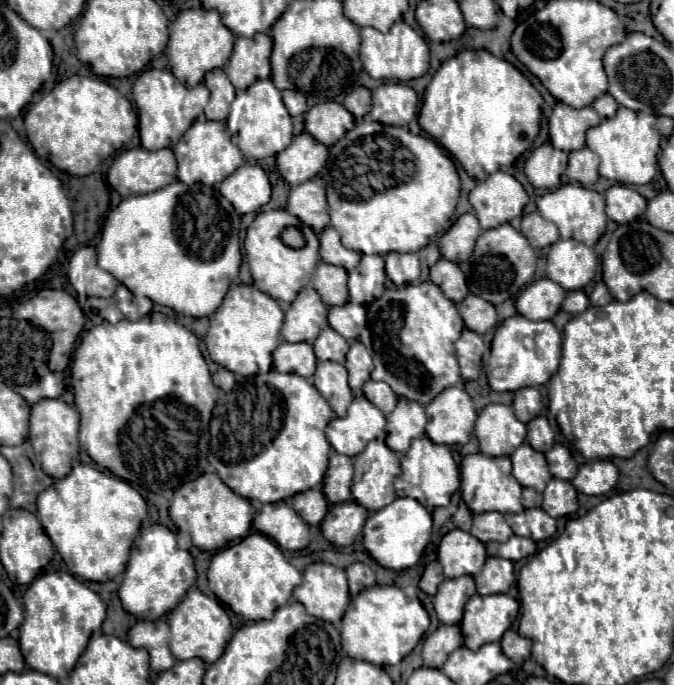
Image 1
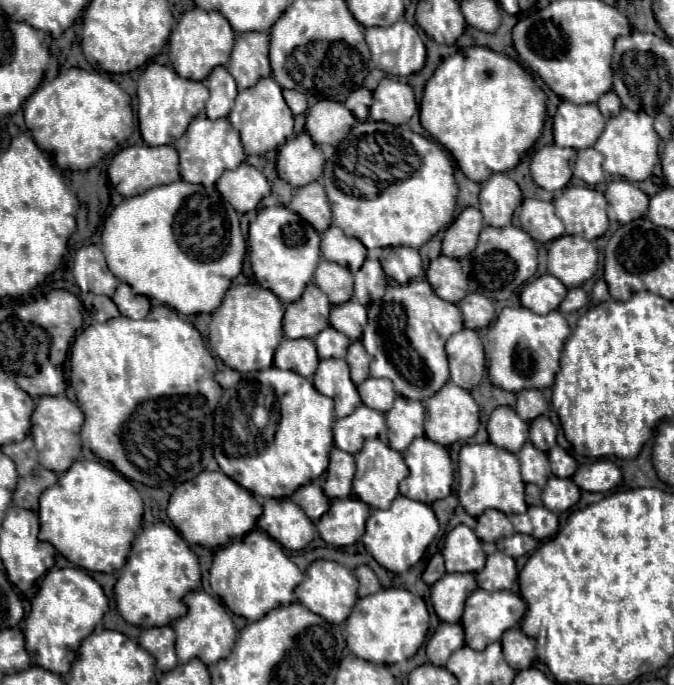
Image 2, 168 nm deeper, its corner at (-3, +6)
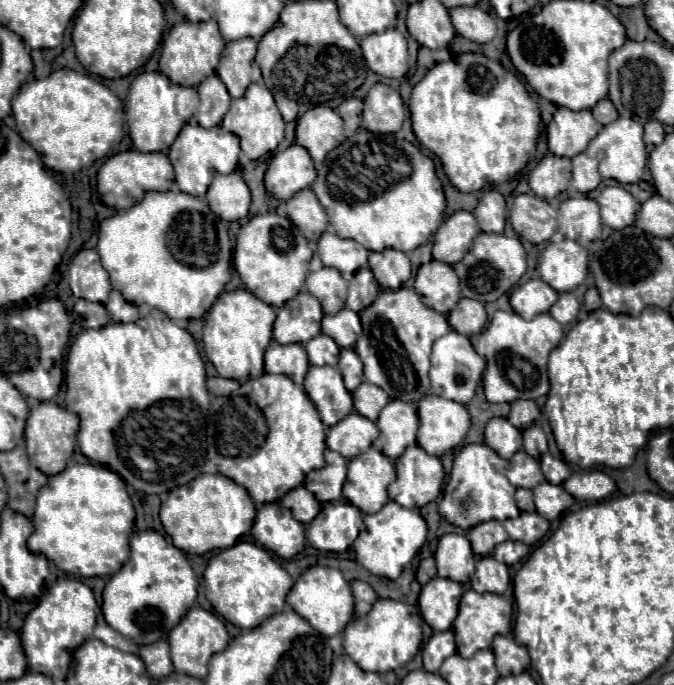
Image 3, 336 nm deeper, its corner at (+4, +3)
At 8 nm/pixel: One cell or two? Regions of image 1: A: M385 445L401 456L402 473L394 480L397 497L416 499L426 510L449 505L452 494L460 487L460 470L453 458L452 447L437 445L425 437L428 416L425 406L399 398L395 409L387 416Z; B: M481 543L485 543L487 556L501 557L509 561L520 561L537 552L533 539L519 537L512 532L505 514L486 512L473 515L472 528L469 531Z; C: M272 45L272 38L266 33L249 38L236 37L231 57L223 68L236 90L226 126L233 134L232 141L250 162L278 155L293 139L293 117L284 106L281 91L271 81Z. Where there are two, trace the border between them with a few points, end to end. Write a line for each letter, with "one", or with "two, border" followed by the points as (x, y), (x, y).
A: two, border (424, 436), (414, 438), (407, 450), (400, 455)
B: two, border (513, 534), (504, 541), (491, 540), (485, 544)
C: two, border (270, 78), (259, 78), (236, 93)

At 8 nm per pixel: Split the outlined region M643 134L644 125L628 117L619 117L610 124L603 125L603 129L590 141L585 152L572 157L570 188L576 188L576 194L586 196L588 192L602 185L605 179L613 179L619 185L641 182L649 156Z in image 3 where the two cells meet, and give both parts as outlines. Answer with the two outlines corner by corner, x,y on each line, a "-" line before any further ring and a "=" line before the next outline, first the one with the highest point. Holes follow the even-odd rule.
619,117
603,129
590,141
585,154
599,159
599,172
603,179
613,179
616,184
626,185
641,182
641,177
649,156
647,144
643,139
644,125
628,117
=
585,152
573,156
572,159
572,176
570,188
576,188
576,194
586,196
592,190
595,190
599,185
602,185
604,180
599,172
599,159
591,158

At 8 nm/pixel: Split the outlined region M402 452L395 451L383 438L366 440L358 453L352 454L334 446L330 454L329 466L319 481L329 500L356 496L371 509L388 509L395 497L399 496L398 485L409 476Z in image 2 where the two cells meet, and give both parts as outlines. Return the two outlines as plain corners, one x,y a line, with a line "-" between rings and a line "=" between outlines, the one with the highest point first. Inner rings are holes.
383,438
366,440
366,444
354,454
356,472
353,479
353,495
363,503
367,503
371,509
388,509
395,497
399,496
398,485
402,479
409,476
402,452
395,451
=
334,446
330,454
329,466
319,481
329,500
353,495
353,479
356,472
354,454

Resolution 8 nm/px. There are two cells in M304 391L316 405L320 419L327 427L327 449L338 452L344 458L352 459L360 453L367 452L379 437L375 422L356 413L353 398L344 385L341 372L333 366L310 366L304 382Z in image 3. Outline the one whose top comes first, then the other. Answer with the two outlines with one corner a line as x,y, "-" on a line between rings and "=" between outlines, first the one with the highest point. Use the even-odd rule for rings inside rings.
311,365
303,387
327,429
355,411
351,393
337,367
=
352,411
338,424
327,429
326,445
327,449
352,459
367,452
379,434
375,422

